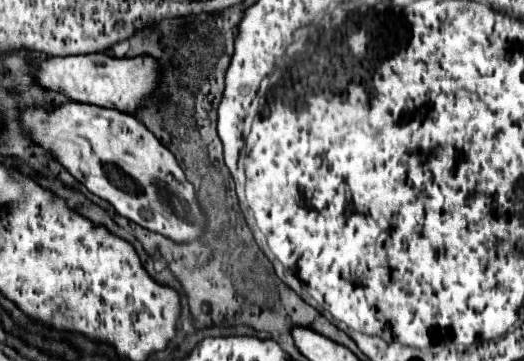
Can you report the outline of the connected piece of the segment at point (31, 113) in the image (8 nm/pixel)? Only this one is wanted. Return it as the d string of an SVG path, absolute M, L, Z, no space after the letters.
M69 102L69 104L55 106L51 110L27 106L17 116L21 120L25 136L29 136L35 146L45 150L59 166L63 166L89 192L107 200L117 210L117 214L129 218L131 222L151 232L163 234L175 242L197 240L201 236L201 226L205 220L195 200L195 188L185 180L185 174L179 168L177 160L171 156L171 152L167 152L167 148L159 144L159 140L155 140L155 136L147 132L143 124L133 120L131 114Z

